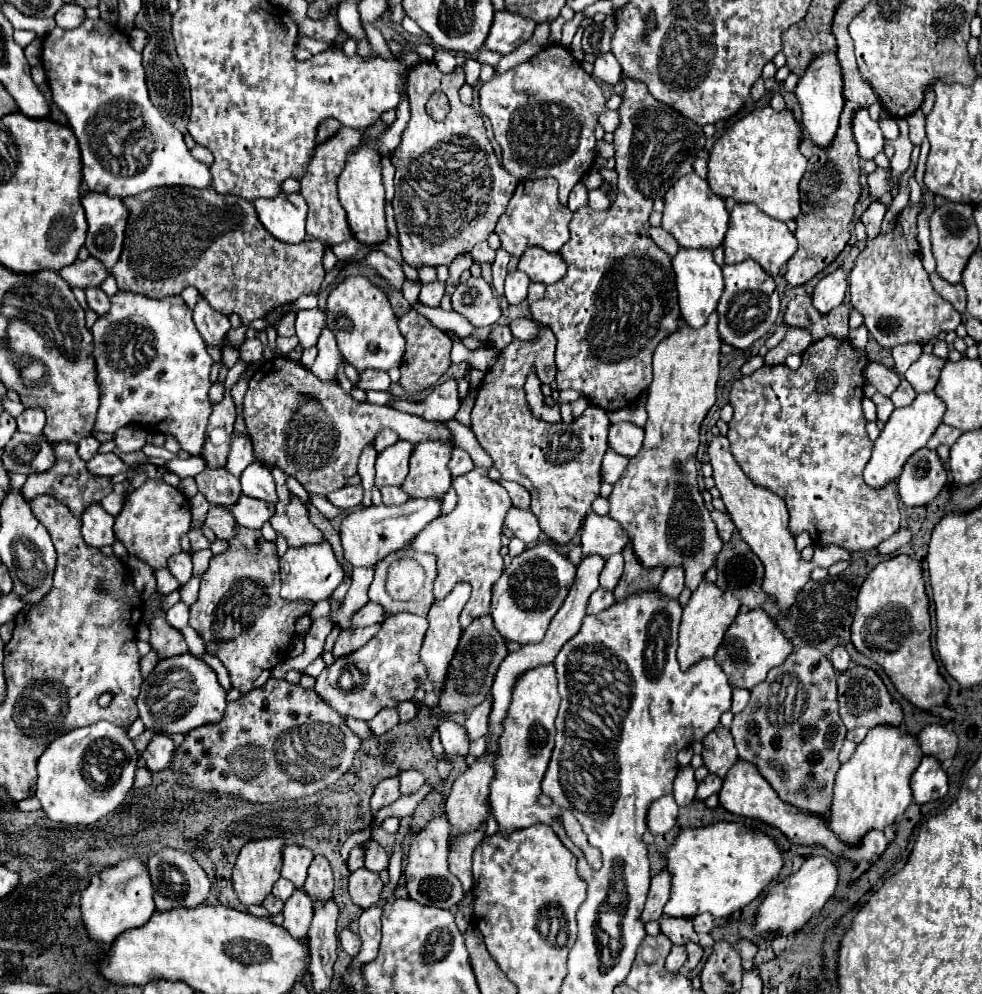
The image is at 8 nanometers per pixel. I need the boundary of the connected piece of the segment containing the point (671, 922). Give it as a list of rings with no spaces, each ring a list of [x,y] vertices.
[[[662,916],[658,920],[660,932],[666,934],[674,944],[686,944],[686,942],[698,942],[698,934],[692,928],[692,918],[670,918]]]

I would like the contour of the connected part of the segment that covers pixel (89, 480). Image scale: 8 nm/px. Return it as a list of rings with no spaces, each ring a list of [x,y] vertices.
[[[52,444],[54,454],[56,454],[56,464],[52,470],[44,472],[44,474],[32,474],[28,476],[28,480],[24,482],[22,494],[26,500],[48,494],[52,498],[56,498],[58,502],[64,502],[64,506],[68,506],[72,510],[72,514],[76,514],[76,518],[82,516],[82,512],[90,506],[90,504],[98,504],[104,496],[108,496],[112,492],[112,480],[104,478],[104,476],[94,476],[86,470],[86,462],[80,460],[78,452],[76,452],[76,444]]]

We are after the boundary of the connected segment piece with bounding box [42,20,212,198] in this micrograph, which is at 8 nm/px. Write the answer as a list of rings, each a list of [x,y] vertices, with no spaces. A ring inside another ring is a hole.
[[[84,20],[76,30],[54,28],[42,42],[42,66],[48,76],[54,104],[68,116],[72,132],[78,138],[84,164],[82,178],[86,180],[88,190],[126,198],[158,186],[178,184],[190,188],[208,188],[212,184],[208,166],[198,162],[188,152],[182,132],[164,120],[164,116],[152,106],[144,82],[142,56],[130,46],[128,36],[124,36],[116,26],[102,30],[96,26],[96,20]]]

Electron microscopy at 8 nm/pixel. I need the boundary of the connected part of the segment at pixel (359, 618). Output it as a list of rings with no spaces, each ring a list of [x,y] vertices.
[[[368,602],[362,606],[354,616],[352,616],[352,626],[372,626],[384,622],[384,608],[378,606],[376,602]]]

